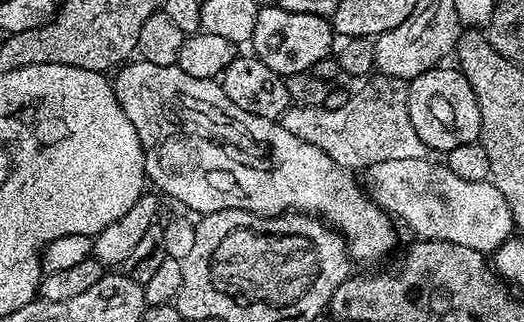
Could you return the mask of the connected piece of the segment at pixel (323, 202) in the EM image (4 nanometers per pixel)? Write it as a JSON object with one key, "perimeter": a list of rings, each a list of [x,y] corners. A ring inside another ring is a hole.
{"perimeter":[[[131,60],[114,75],[113,85],[125,116],[129,116],[129,124],[137,128],[143,145],[144,175],[160,195],[168,194],[173,201],[196,210],[199,216],[222,210],[248,210],[268,216],[295,211],[318,216],[343,235],[347,252],[356,263],[382,263],[382,258],[394,248],[396,223],[386,210],[368,198],[350,169],[339,166],[321,148],[298,139],[279,120],[253,116],[253,112],[237,108],[218,81],[188,76],[177,64],[162,66]]]}

